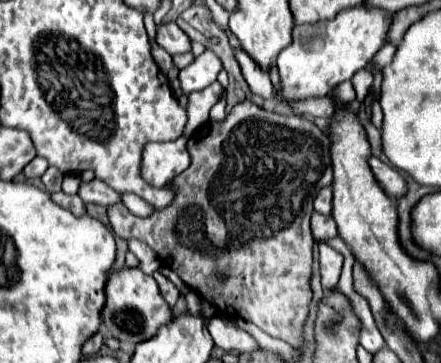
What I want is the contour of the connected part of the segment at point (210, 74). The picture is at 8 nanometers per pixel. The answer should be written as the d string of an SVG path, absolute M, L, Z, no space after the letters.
M205 49L199 57L195 57L195 61L189 67L179 71L179 89L181 89L179 105L185 109L189 93L201 91L207 85L211 85L221 69L223 69L221 59L211 49Z

